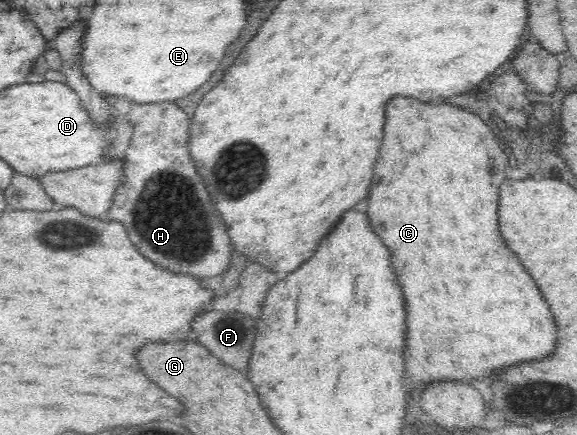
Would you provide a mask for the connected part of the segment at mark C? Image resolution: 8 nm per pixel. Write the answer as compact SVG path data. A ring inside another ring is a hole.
M392 98L386 108L386 126L384 126L384 144L380 148L380 156L376 160L376 172L370 188L368 200L368 218L374 232L382 238L382 242L392 250L392 266L396 278L404 290L406 312L408 312L408 334L406 334L405 382L407 390L412 394L422 394L432 382L466 382L466 380L490 380L490 376L498 370L520 362L536 362L546 358L556 350L556 322L552 318L550 306L546 304L542 292L538 290L534 278L520 264L516 254L508 250L504 238L498 228L498 186L504 182L508 157L502 151L501 145L494 138L492 129L486 126L484 116L476 116L468 110L448 104L426 104L414 98Z

